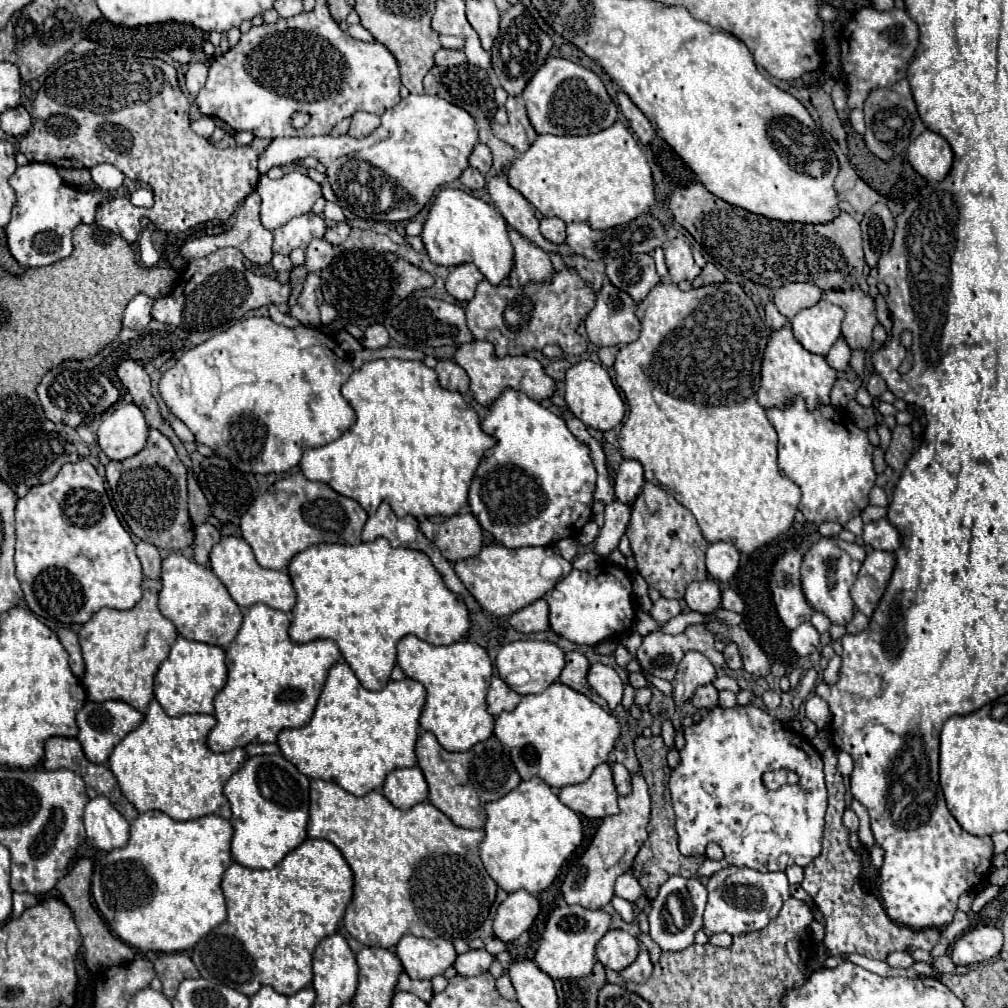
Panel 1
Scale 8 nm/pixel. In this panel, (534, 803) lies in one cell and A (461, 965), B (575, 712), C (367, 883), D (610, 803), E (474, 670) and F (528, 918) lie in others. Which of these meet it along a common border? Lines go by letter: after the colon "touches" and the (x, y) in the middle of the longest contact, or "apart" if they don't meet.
A: apart
B: touches (541, 780)
C: touches (483, 863)
D: touches (565, 804)
E: apart
F: touches (525, 890)

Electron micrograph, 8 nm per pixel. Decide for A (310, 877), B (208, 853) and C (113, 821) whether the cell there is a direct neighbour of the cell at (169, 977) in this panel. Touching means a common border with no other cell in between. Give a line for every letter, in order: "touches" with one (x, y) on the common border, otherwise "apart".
A: touches (194, 963)
B: touches (173, 952)
C: apart

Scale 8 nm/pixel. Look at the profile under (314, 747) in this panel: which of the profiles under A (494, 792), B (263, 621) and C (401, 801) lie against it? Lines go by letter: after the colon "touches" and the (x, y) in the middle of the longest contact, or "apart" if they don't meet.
A: touches (415, 748)
B: touches (315, 705)
C: touches (393, 770)

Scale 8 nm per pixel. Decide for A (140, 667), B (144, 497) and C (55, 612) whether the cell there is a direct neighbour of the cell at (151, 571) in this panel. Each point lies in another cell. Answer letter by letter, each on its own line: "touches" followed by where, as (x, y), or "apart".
A: touches (152, 578)
B: touches (153, 544)
C: touches (139, 561)

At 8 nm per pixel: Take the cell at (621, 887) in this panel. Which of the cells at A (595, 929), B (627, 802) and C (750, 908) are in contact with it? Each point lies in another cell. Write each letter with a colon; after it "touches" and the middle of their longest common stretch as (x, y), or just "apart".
A: apart
B: touches (616, 878)
C: apart

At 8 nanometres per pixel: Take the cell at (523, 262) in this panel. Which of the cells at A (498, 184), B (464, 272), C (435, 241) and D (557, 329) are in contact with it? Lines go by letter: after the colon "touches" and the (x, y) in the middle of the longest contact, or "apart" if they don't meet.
A: touches (529, 239)
B: apart
C: touches (512, 252)
D: touches (534, 280)

